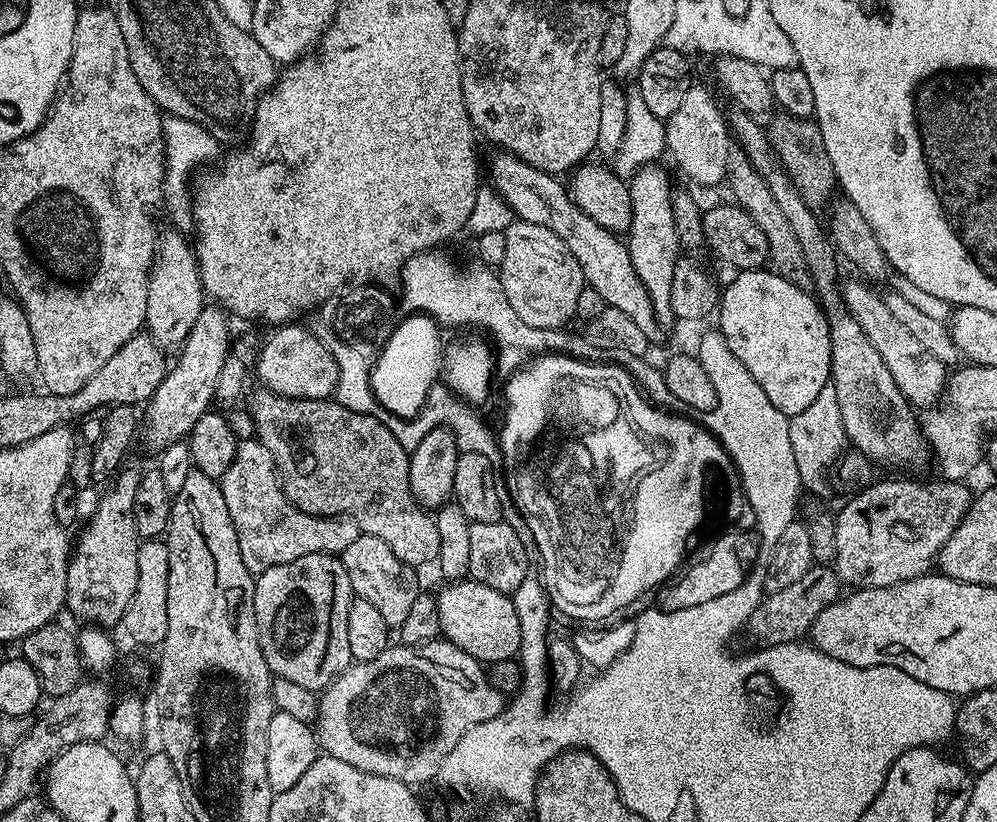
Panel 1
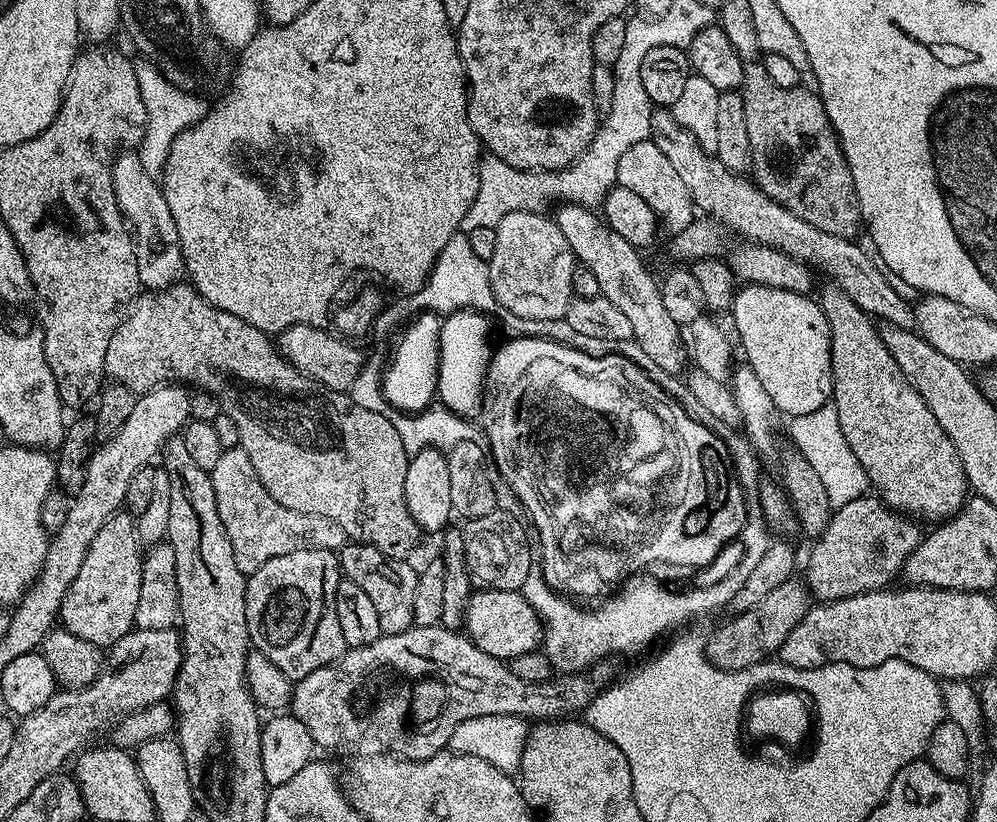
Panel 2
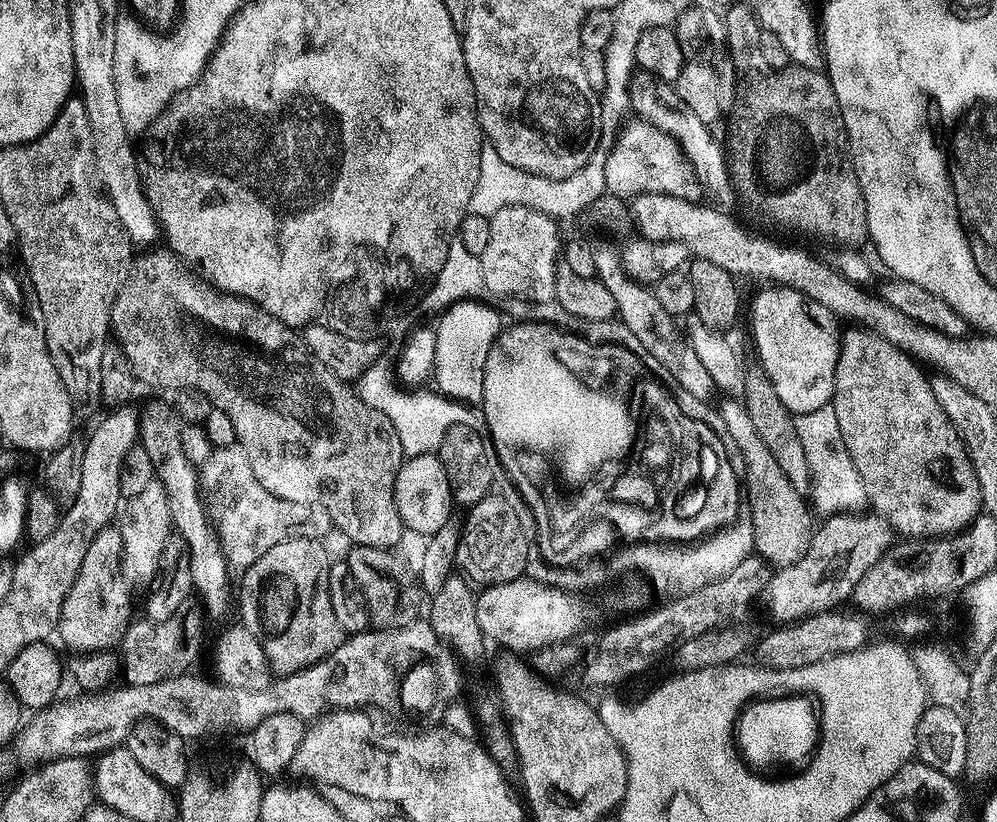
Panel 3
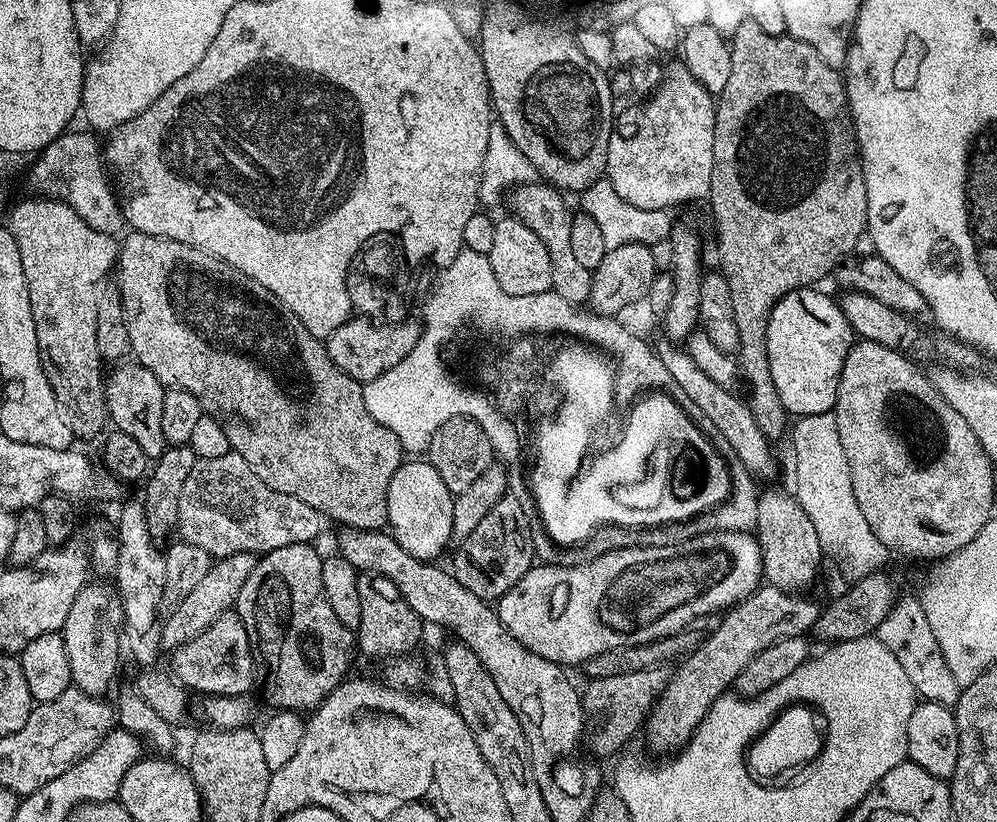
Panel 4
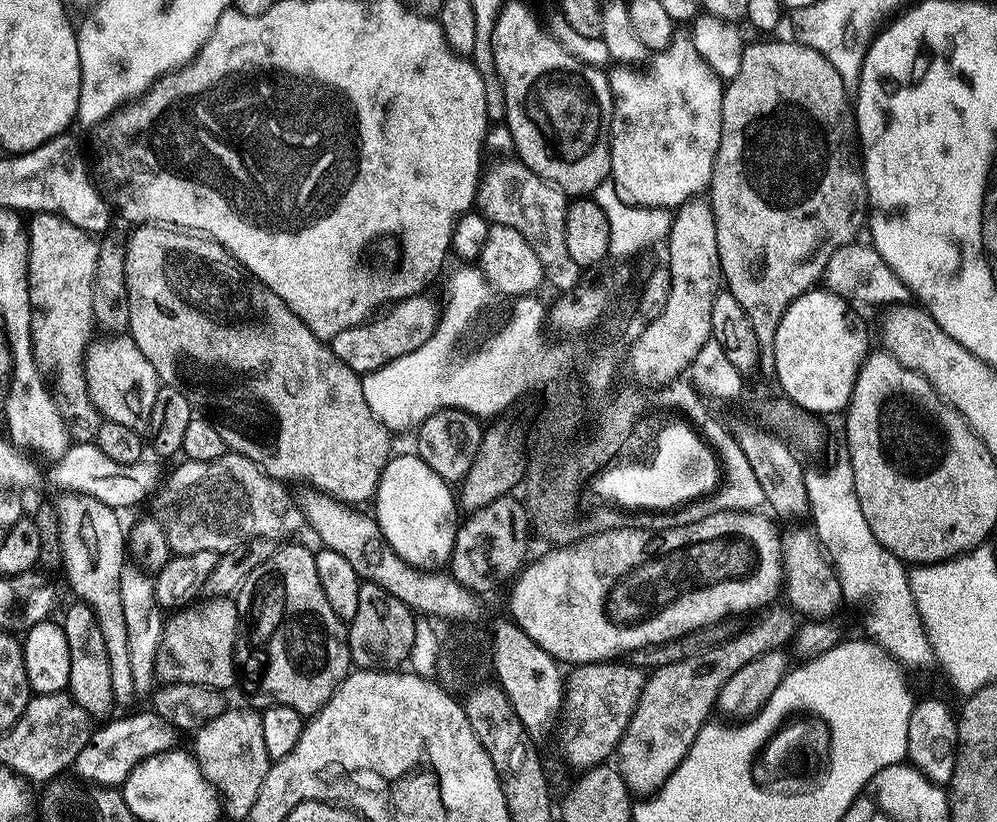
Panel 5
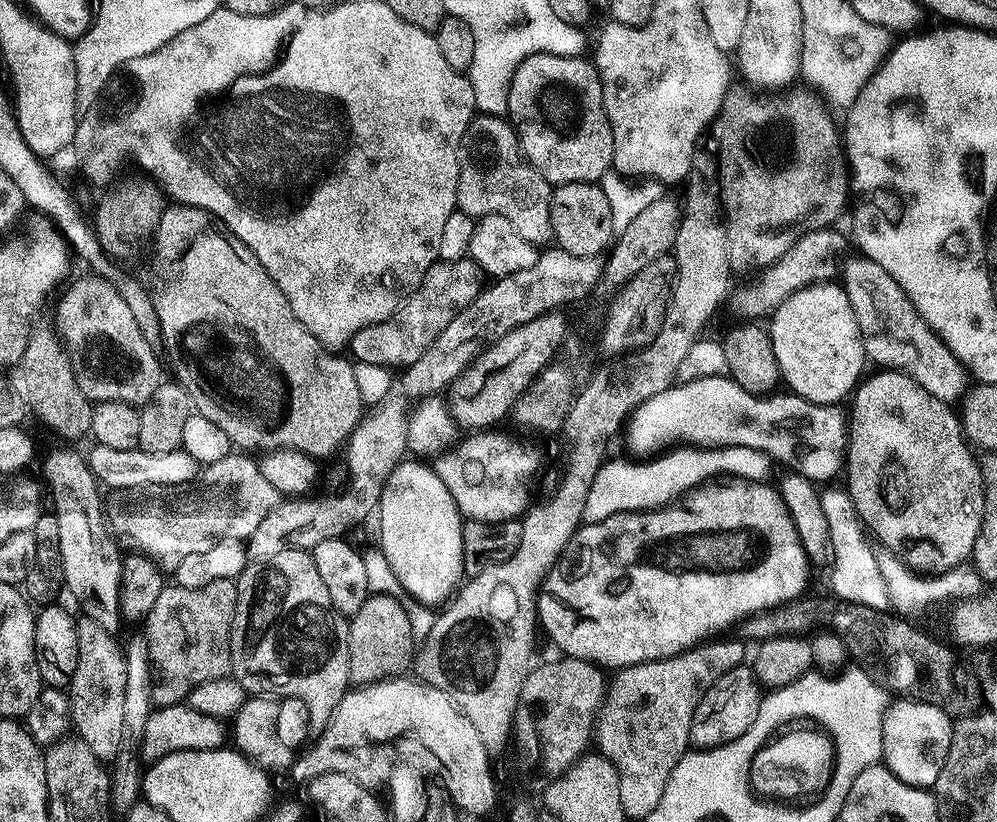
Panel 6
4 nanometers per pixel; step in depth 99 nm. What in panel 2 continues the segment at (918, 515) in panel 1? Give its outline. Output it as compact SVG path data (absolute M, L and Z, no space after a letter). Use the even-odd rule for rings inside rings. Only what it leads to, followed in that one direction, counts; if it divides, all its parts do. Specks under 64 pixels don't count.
M865 494L839 505L833 511L826 530L813 543L816 545L808 556L808 569L802 573L809 593L817 601L827 602L850 598L863 592L874 592L891 585L891 580L901 575L906 558L912 553L914 546L918 546L922 535L922 529L919 527L921 528L921 525L913 517L894 511L876 494Z

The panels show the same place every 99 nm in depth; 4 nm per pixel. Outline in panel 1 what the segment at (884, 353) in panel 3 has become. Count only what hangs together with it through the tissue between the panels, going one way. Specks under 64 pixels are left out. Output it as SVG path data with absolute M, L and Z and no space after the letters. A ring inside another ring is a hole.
M732 110L726 119L735 143L750 158L754 170L762 174L766 186L770 186L770 194L774 194L774 202L782 209L787 224L792 227L798 243L802 246L802 255L806 257L806 266L812 275L814 295L824 310L830 329L832 343L832 375L830 383L838 390L838 406L842 406L842 422L844 435L851 442L855 451L868 457L869 461L897 460L900 464L908 464L925 447L922 435L922 424L909 407L907 398L898 390L890 370L886 370L886 362L882 362L878 350L874 350L870 338L862 334L862 326L854 322L850 310L840 295L840 284L836 280L836 260L838 253L832 243L825 225L813 208L808 205L794 186L794 182L780 165L780 159L768 141L765 125L755 116L746 112Z

